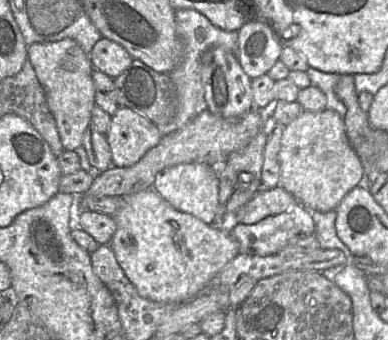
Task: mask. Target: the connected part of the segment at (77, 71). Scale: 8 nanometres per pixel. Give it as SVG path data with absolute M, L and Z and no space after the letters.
M71 38L55 42L33 43L28 46L28 60L45 90L48 107L56 121L60 141L65 151L74 151L83 145L84 133L91 124L95 105L95 87L92 80L90 56Z

